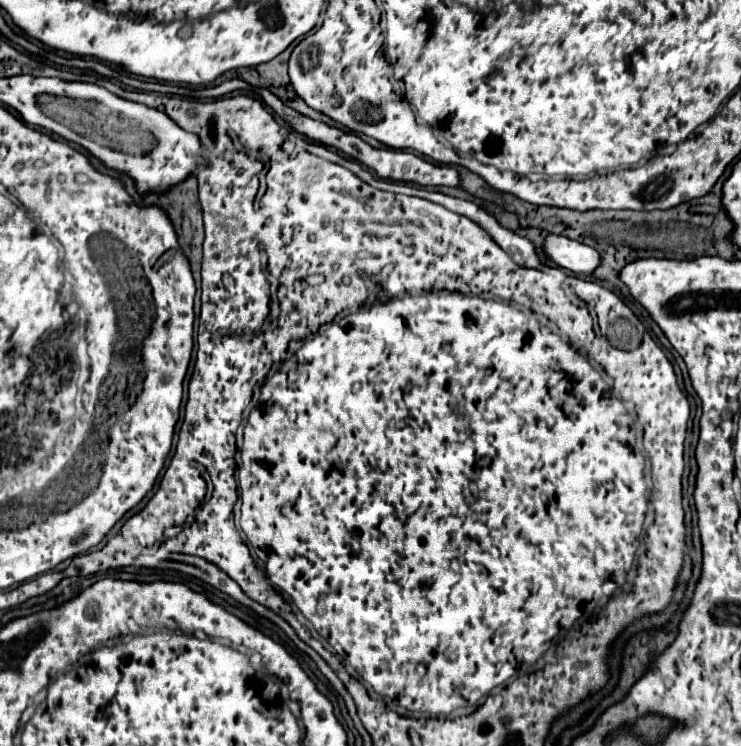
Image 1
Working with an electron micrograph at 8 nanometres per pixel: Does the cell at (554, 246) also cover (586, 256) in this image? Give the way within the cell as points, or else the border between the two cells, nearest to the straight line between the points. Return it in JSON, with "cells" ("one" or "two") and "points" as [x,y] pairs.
{"cells":"one","points":[[568,251]]}

